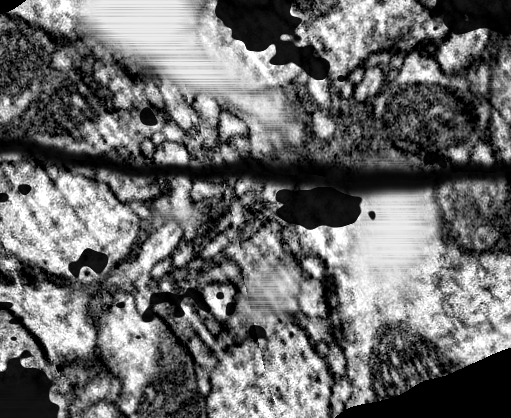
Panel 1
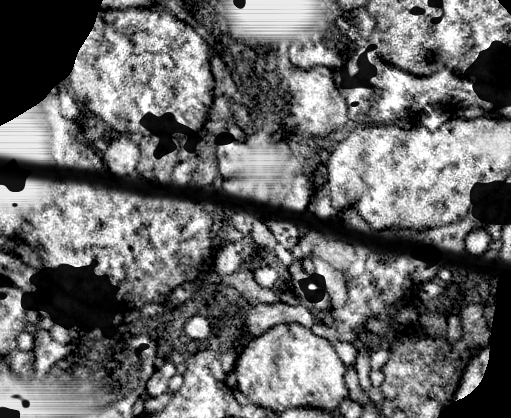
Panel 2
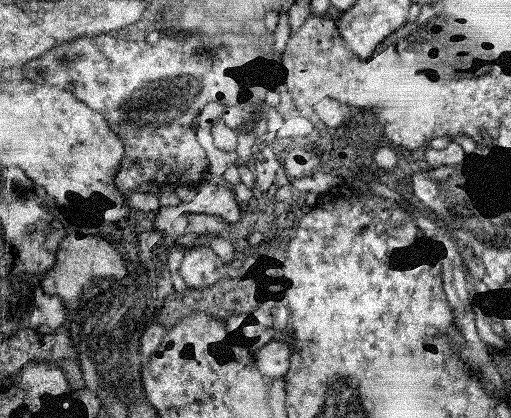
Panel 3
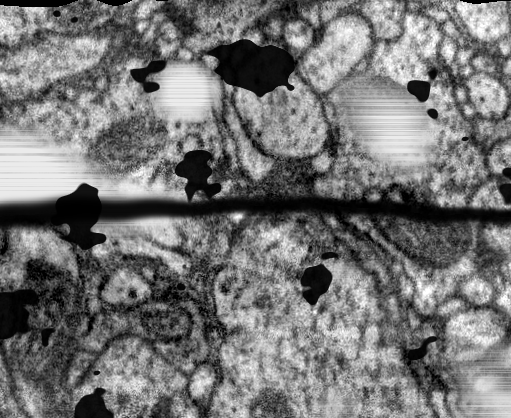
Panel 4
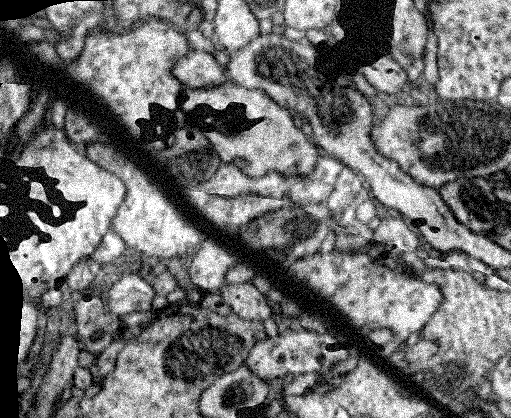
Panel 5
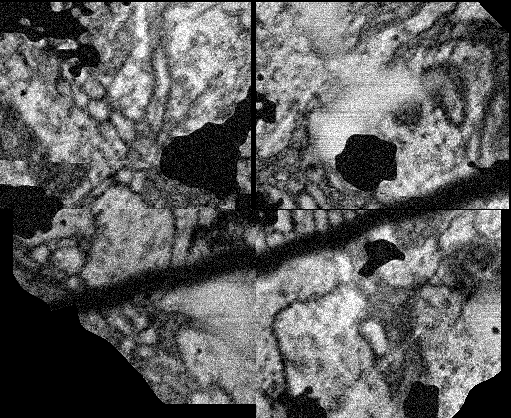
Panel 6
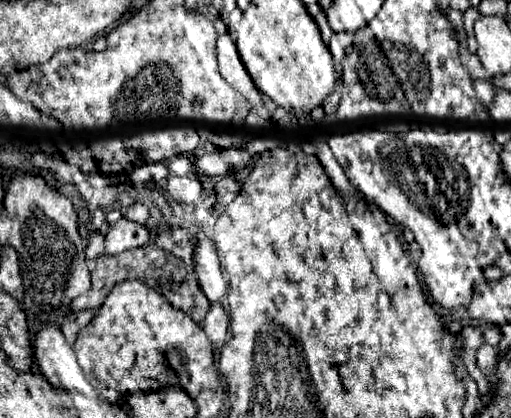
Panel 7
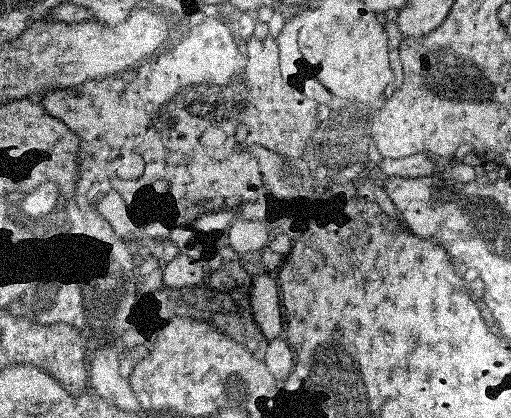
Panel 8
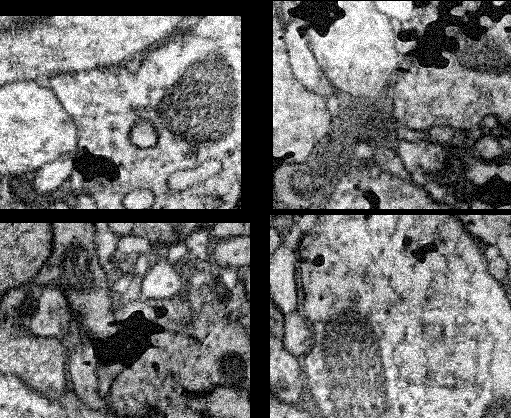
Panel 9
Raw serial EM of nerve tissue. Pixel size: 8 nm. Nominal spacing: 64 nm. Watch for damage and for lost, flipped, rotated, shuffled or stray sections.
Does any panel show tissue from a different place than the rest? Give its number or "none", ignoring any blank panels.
5

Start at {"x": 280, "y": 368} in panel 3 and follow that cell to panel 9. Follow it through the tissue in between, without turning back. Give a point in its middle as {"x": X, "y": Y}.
{"x": 298, "y": 337}

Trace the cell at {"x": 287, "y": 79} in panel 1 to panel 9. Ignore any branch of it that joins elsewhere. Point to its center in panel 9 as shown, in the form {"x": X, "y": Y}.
{"x": 355, "y": 46}

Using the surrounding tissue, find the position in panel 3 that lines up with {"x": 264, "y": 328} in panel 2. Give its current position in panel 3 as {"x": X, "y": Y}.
{"x": 341, "y": 112}

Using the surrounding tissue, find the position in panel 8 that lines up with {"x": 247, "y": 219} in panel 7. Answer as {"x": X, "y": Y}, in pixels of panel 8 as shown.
{"x": 308, "y": 263}

